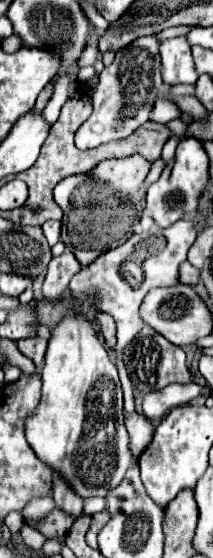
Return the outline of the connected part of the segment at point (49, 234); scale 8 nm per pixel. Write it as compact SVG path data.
M47 221L43 225L43 233L47 237L47 243L53 247L59 241L59 235L61 235L61 221Z

